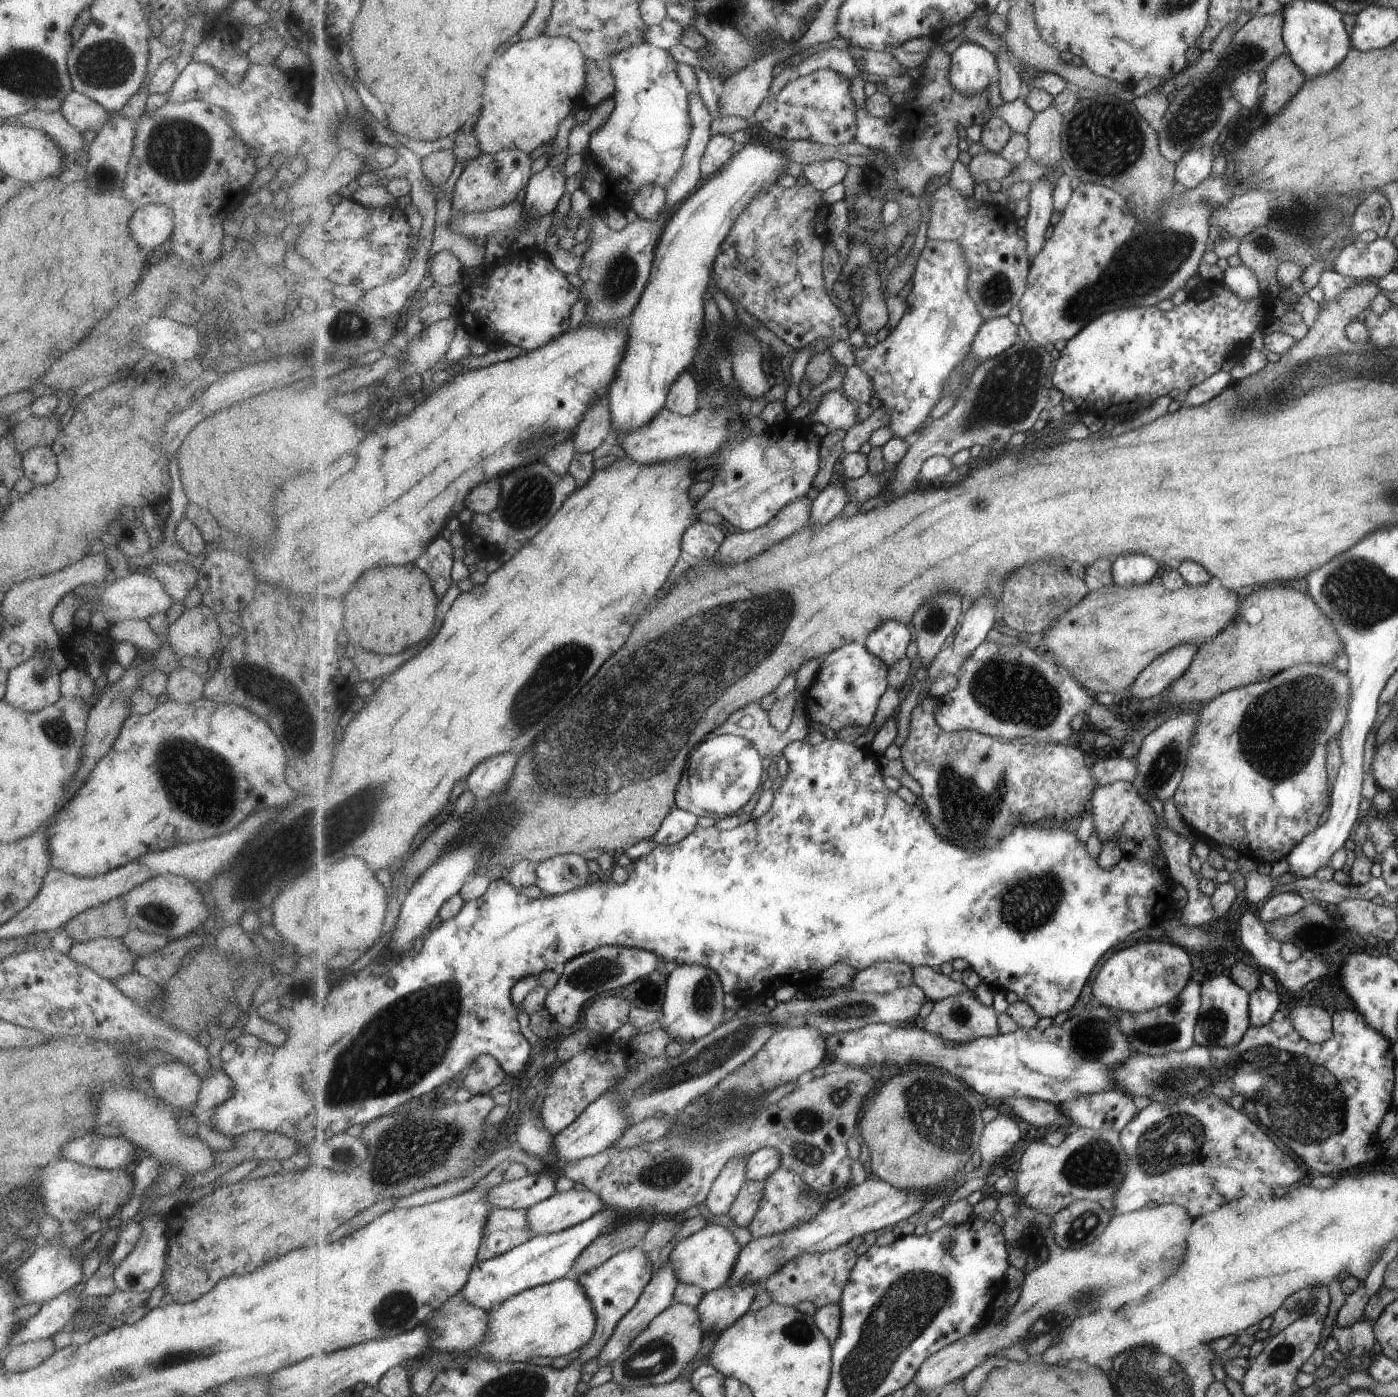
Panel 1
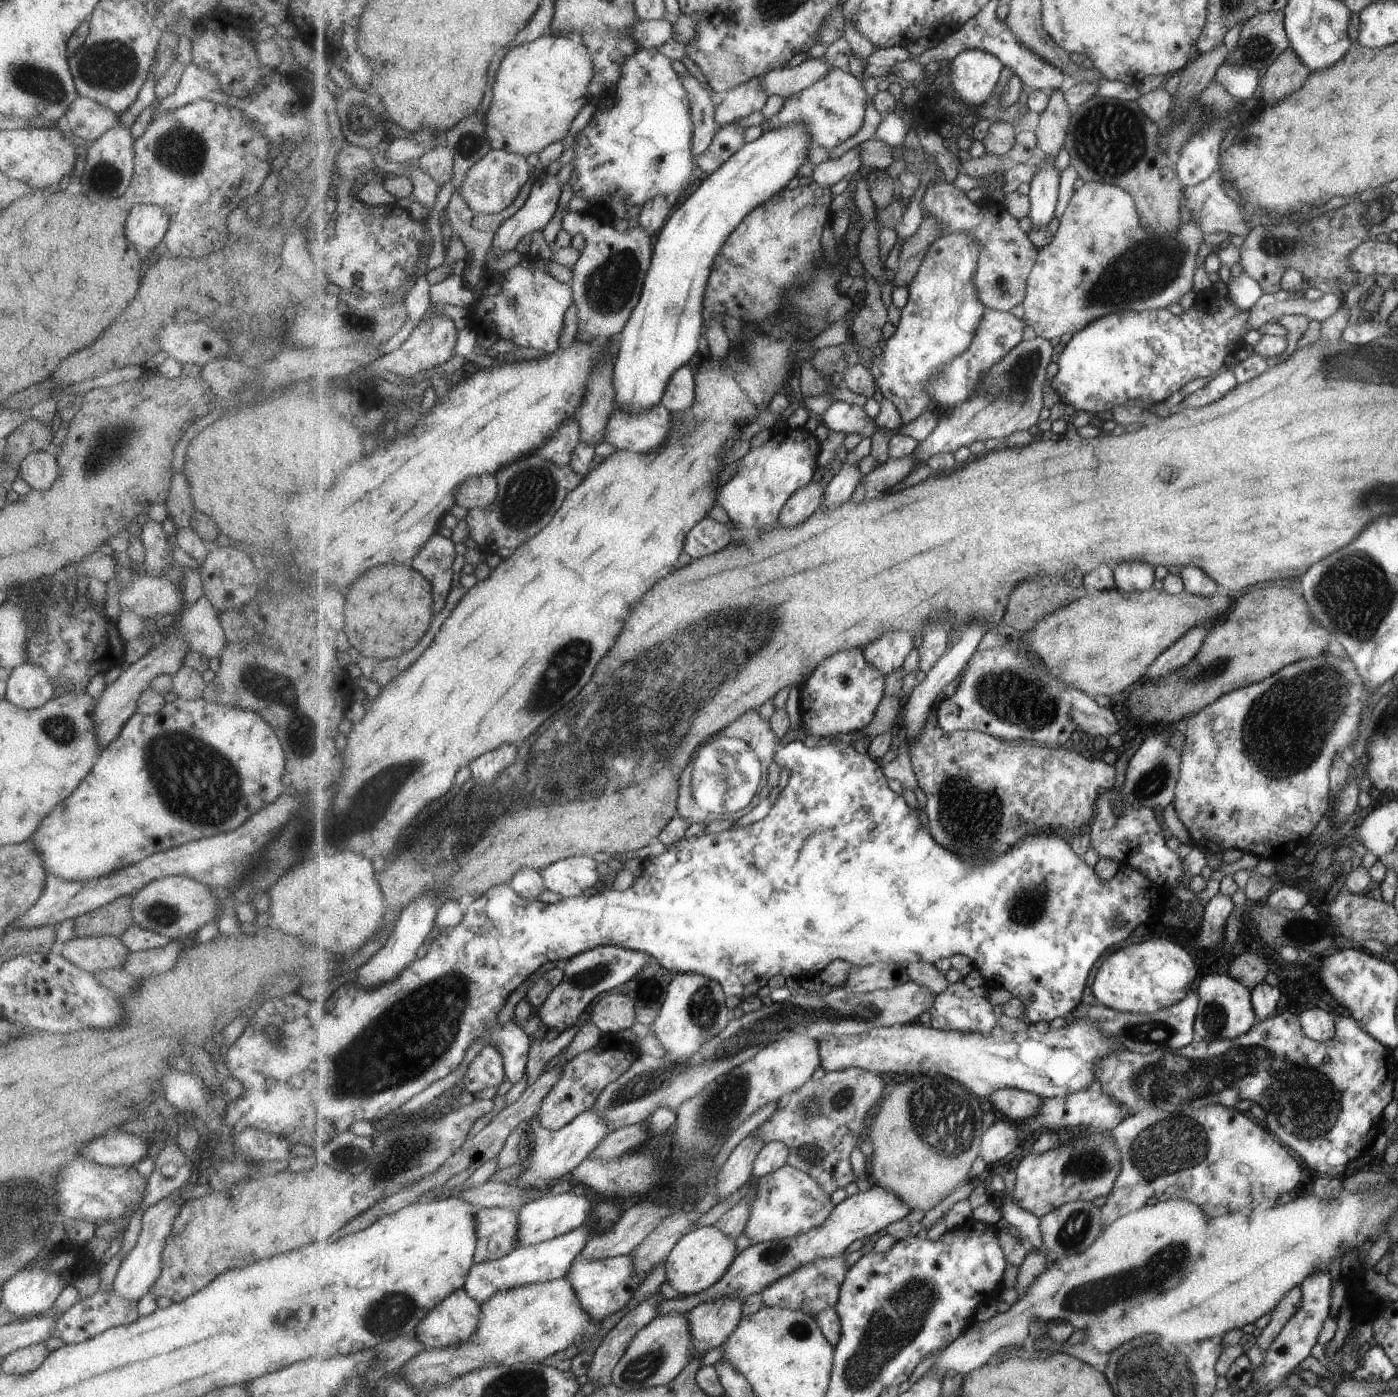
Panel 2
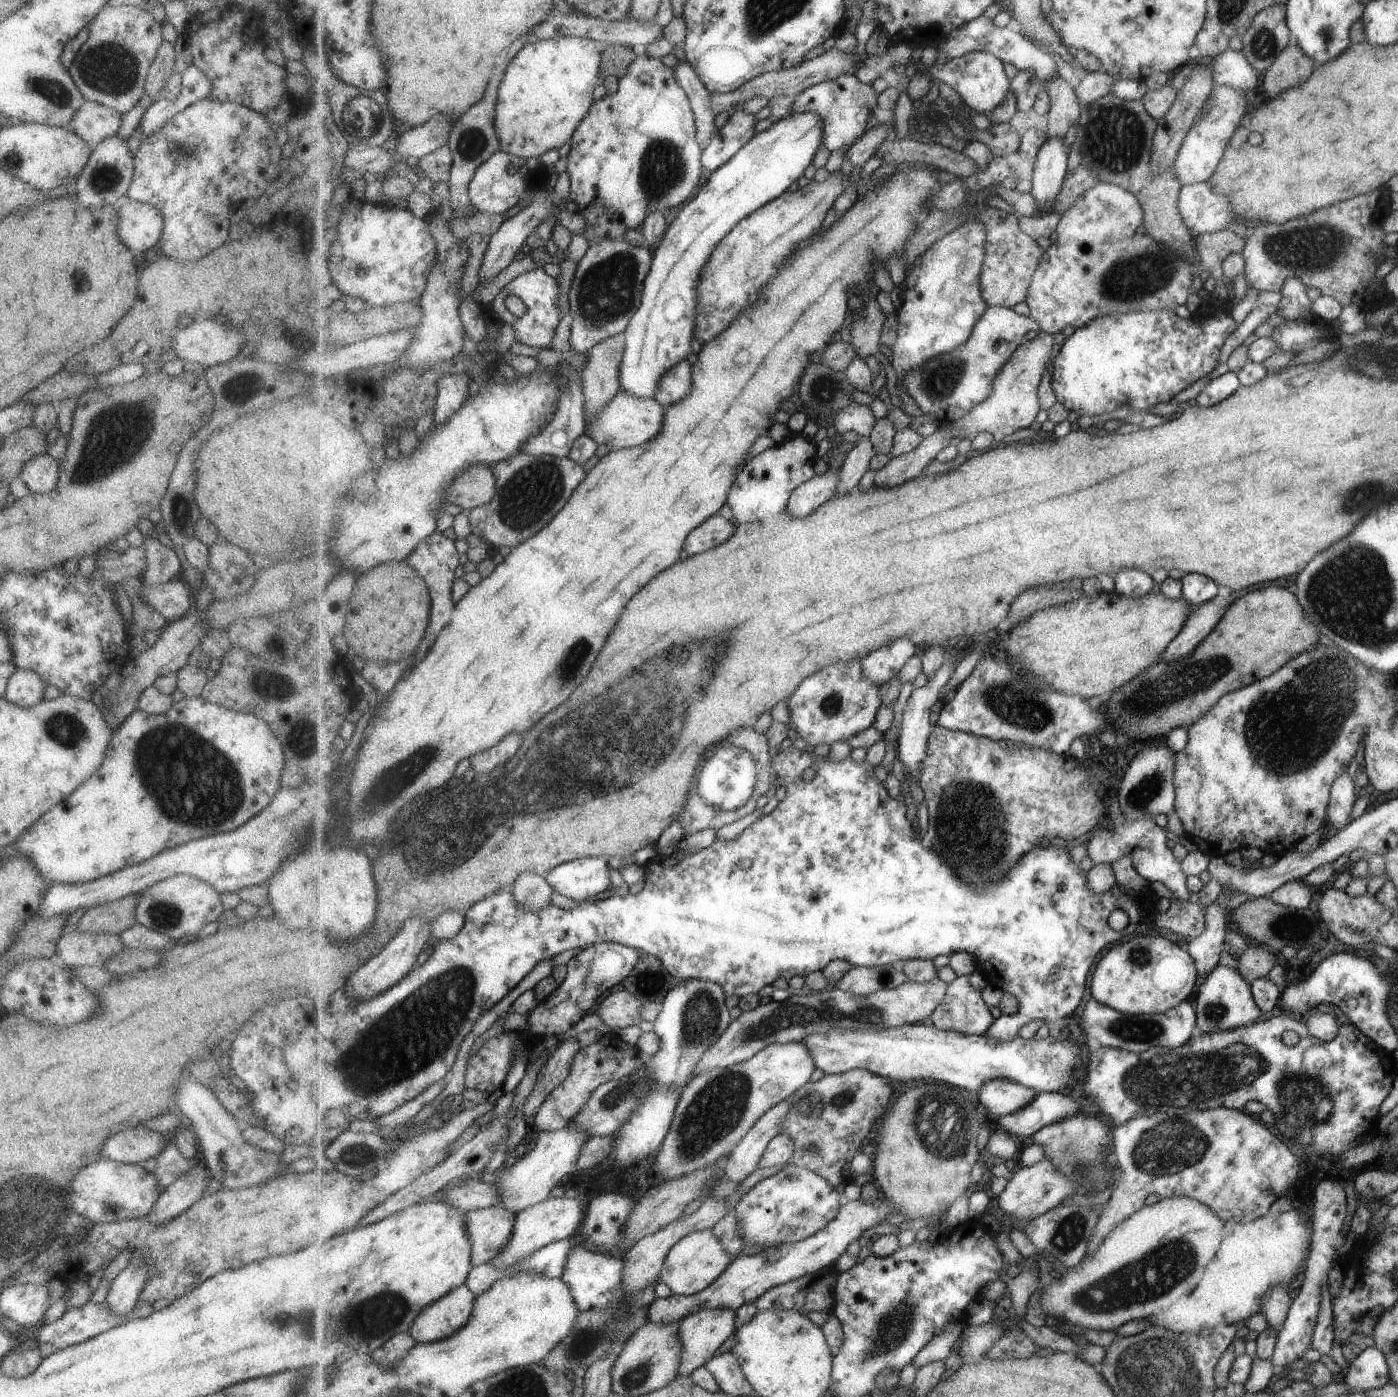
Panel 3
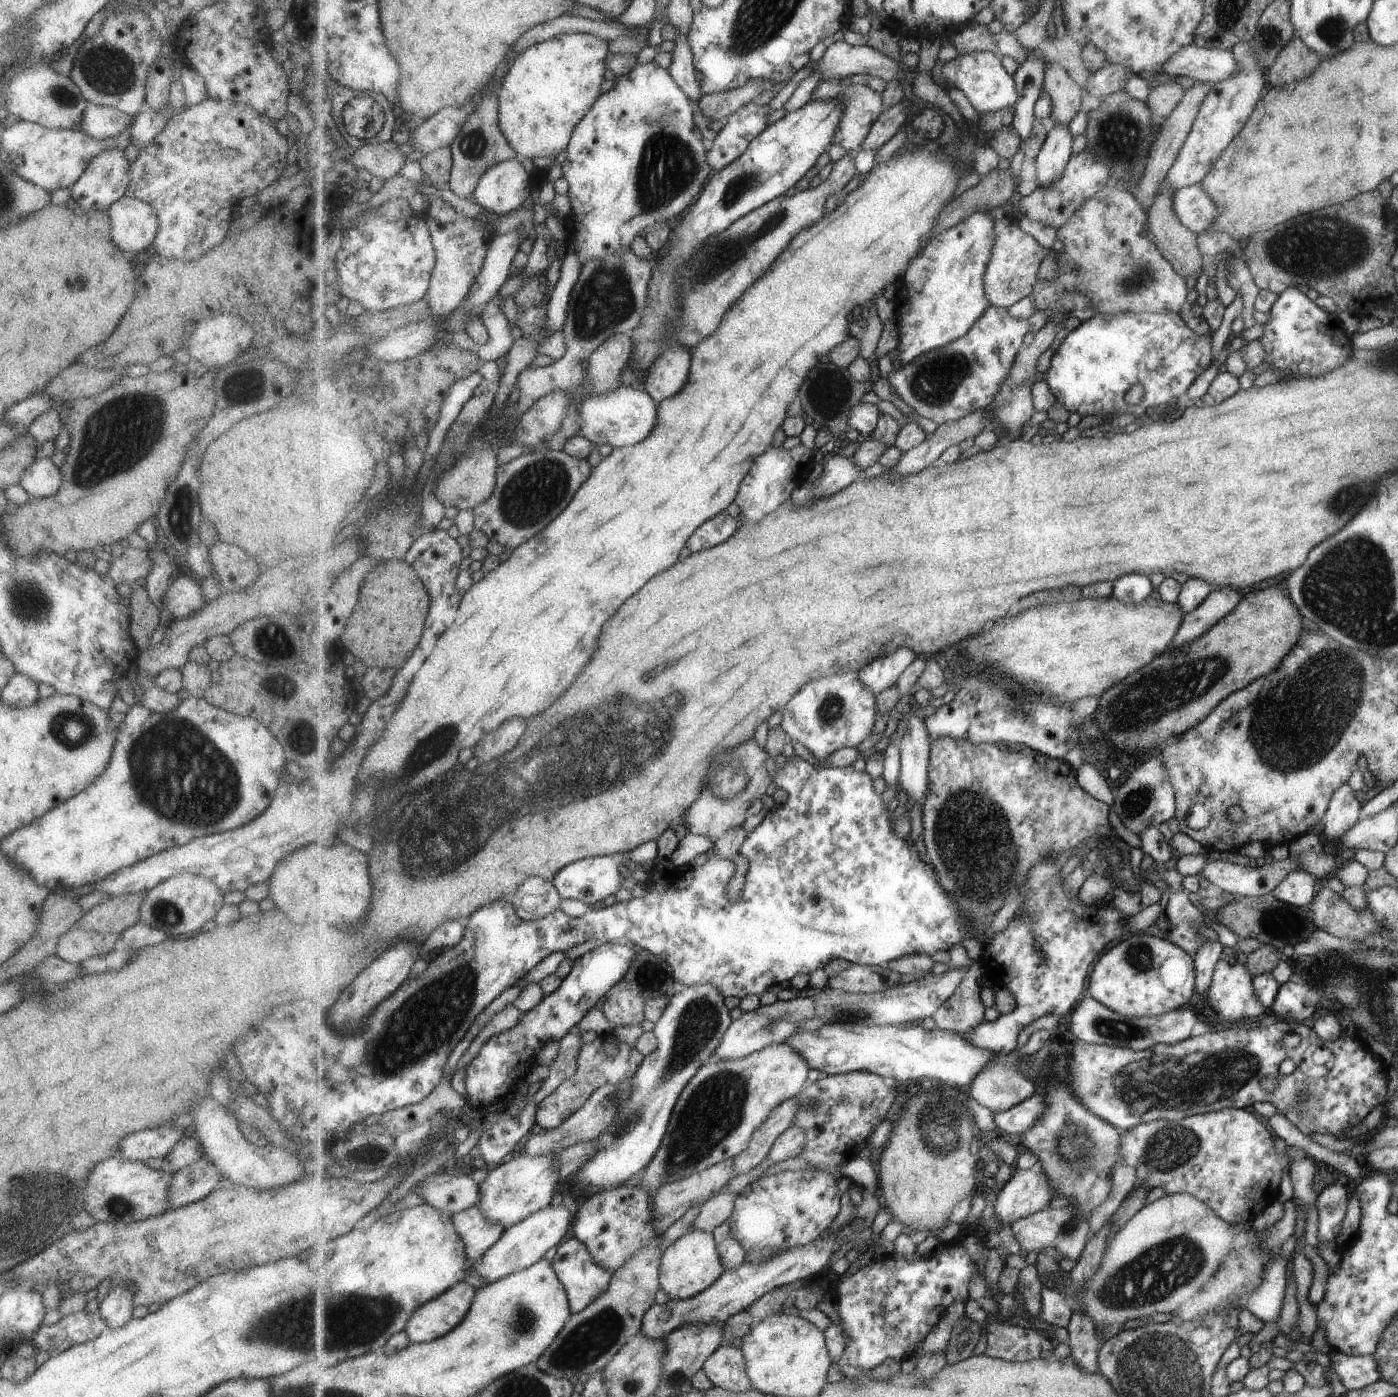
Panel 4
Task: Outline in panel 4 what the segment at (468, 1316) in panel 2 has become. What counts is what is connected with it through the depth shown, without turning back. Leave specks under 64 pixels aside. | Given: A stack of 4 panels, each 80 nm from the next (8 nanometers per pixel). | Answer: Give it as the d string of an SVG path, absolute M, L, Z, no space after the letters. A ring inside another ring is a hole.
M466 1279L422 1304L410 1316L406 1330L413 1343L434 1341L457 1326L470 1311L477 1289Z

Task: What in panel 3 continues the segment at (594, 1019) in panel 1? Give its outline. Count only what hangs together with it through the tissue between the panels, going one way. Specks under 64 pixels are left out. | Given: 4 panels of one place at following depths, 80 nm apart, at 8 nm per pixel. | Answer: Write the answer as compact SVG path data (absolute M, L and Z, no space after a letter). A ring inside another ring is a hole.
M614 989L607 993L607 996L599 1004L597 1013L600 1014L607 1026L615 1030L641 1024L642 1005L641 1001L627 989Z

